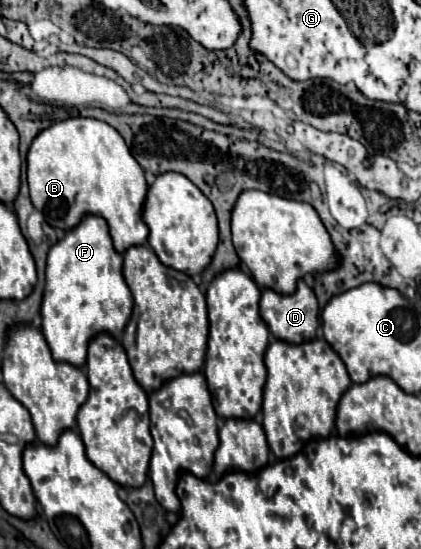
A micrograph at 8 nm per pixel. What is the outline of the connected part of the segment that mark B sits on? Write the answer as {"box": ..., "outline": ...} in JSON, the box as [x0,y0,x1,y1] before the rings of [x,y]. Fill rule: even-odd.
{"box":[28,118,148,254],"outline":[[[68,118],[42,130],[28,152],[28,184],[30,198],[44,220],[58,230],[72,230],[88,214],[102,216],[108,222],[116,252],[124,254],[130,246],[142,246],[148,240],[148,226],[142,220],[148,184],[142,166],[130,154],[124,138],[106,122],[94,118]]]}

